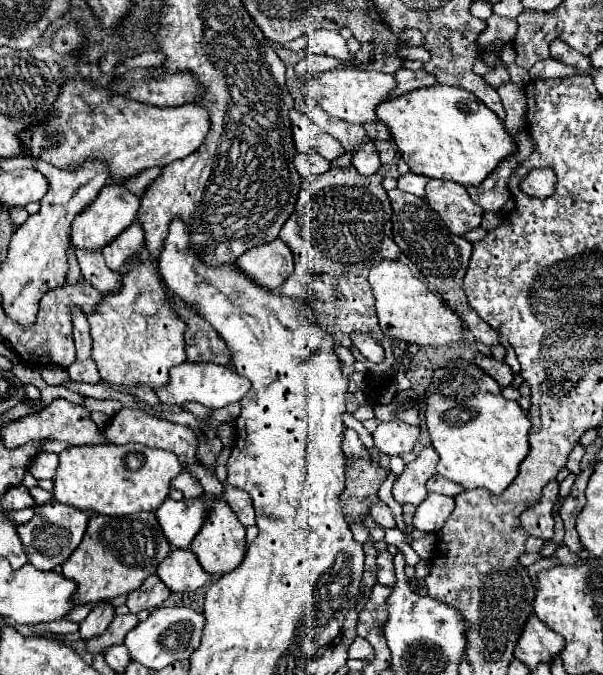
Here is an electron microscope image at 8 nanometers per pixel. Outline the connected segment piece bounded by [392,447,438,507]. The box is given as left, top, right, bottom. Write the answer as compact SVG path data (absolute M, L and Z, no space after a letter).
M432 447L422 449L418 459L408 463L404 473L394 481L392 487L394 501L398 501L400 505L412 503L418 507L426 497L426 481L432 475L436 475L436 463L438 463L436 451Z

